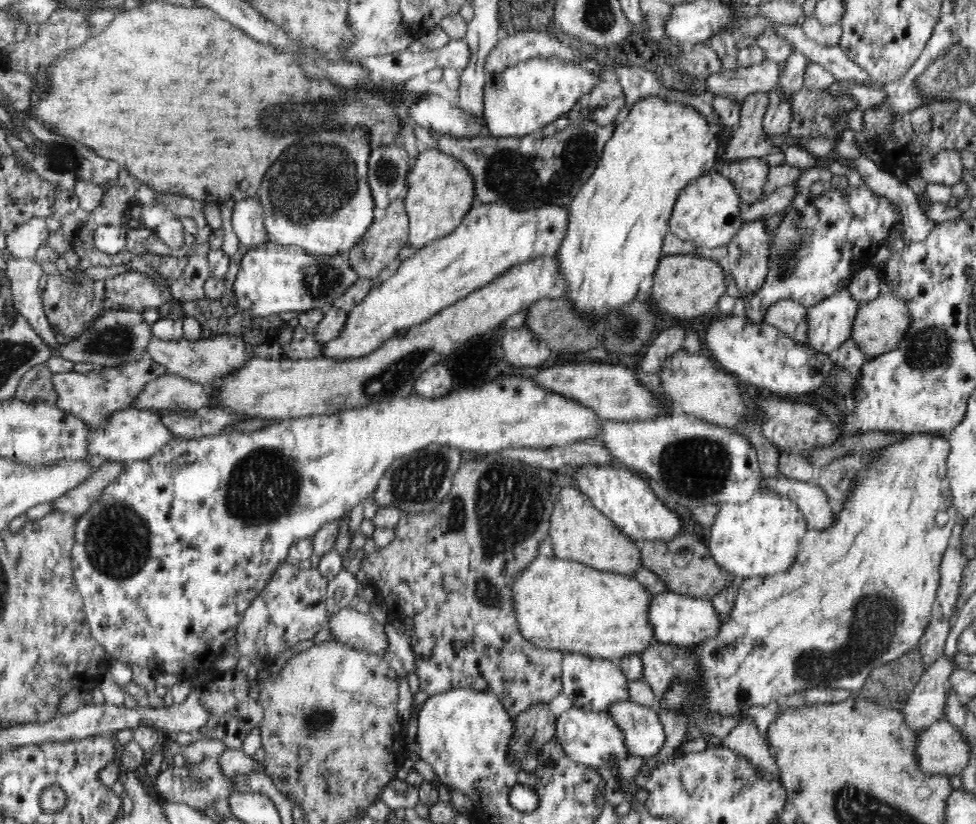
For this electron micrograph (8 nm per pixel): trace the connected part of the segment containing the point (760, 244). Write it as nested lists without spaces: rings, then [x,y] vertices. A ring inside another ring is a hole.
[[[766,217],[744,223],[727,244],[725,268],[742,292],[756,292],[770,268],[767,262]]]

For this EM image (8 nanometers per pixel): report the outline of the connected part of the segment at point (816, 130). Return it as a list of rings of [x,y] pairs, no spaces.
[[[800,89],[792,96],[791,124],[788,130],[788,139],[810,140],[817,137],[834,138],[832,132],[832,120],[830,114],[834,114],[838,108],[852,110],[856,106],[850,98],[834,98],[826,90]]]

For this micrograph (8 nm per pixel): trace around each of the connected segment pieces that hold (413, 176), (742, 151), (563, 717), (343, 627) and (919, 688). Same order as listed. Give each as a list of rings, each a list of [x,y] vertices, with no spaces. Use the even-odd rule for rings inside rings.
[[[428,148],[418,155],[414,166],[407,170],[406,188],[403,210],[409,222],[407,244],[415,249],[454,232],[475,199],[474,179],[466,165],[437,148]]]
[[[752,92],[741,102],[740,121],[733,129],[734,136],[725,150],[726,160],[742,160],[750,157],[765,158],[776,153],[781,146],[774,146],[763,135],[763,116],[769,103],[769,92]]]
[[[572,706],[556,718],[554,737],[560,741],[561,748],[566,752],[569,760],[582,763],[593,769],[610,768],[612,762],[626,758],[630,753],[627,750],[622,731],[610,715],[605,712],[594,712],[589,709]]]
[[[352,603],[338,613],[327,612],[325,623],[329,624],[332,640],[370,653],[384,654],[388,648],[384,625],[374,620],[370,613],[360,614],[354,607]]]
[[[946,656],[938,657],[923,671],[920,680],[908,695],[905,707],[902,709],[904,713],[904,723],[912,727],[914,731],[921,732],[928,728],[936,721],[945,718],[945,704],[947,695],[950,690],[948,686],[948,676],[953,672],[954,663],[952,663]]]

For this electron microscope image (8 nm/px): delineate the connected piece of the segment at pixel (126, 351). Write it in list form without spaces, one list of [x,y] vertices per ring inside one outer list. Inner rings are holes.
[[[122,311],[102,314],[80,338],[58,344],[53,356],[61,356],[75,364],[88,363],[96,369],[124,366],[146,357],[146,346],[151,336],[151,326],[144,321],[141,313]]]

